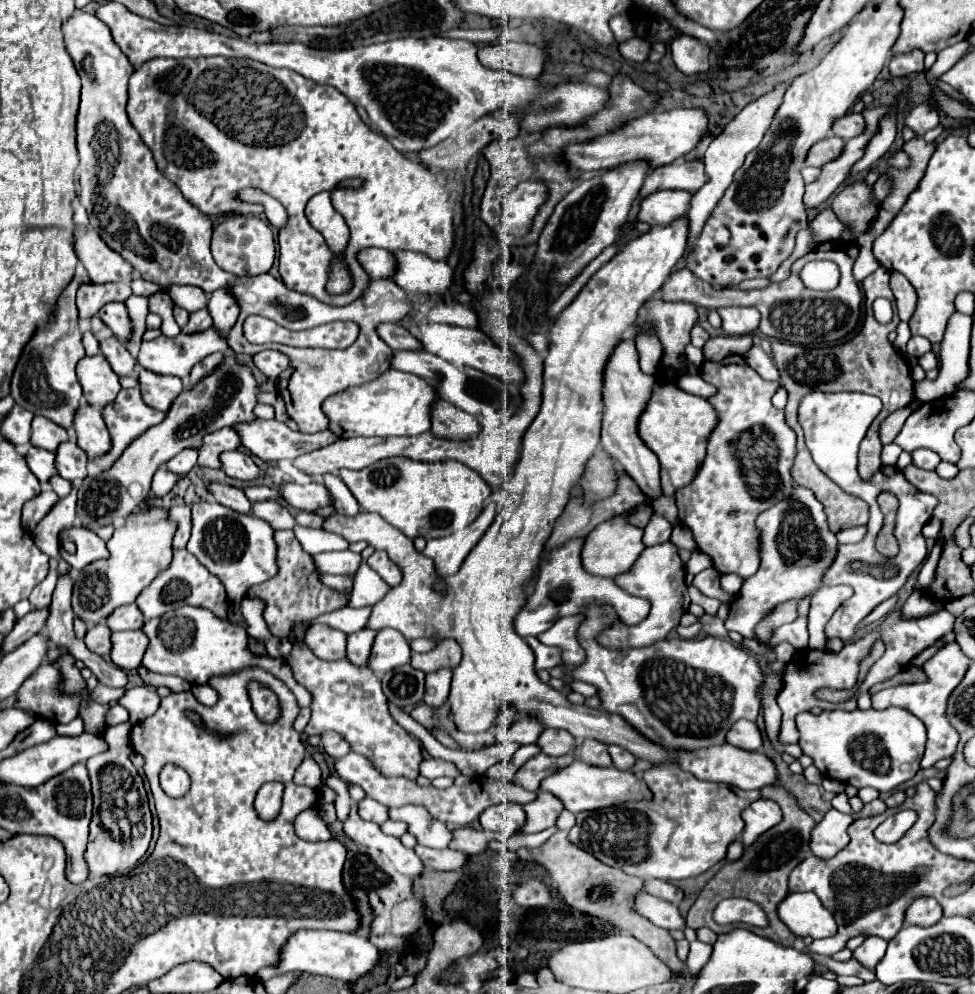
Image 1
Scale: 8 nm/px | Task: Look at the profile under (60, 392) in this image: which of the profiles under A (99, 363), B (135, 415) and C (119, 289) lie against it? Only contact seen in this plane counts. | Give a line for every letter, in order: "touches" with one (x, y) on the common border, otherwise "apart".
A: touches (77, 376)
B: apart
C: touches (77, 310)

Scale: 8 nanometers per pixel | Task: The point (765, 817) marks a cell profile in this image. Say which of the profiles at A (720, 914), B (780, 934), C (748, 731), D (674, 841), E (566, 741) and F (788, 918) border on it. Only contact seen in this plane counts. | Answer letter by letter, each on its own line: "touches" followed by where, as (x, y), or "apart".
A: apart
B: touches (774, 825)
C: apart
D: touches (741, 816)
E: apart
F: apart

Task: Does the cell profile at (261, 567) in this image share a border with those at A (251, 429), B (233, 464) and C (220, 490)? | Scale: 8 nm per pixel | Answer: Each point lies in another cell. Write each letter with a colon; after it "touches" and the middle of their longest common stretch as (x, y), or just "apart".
A: apart
B: apart
C: touches (229, 507)

